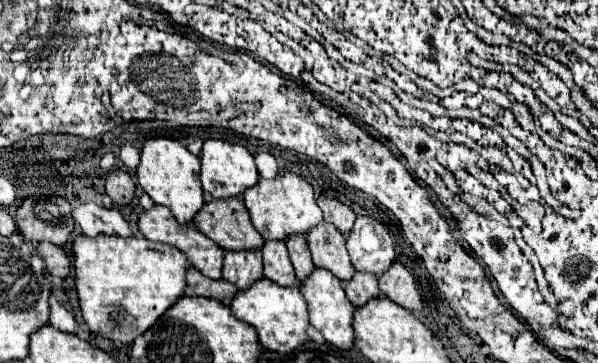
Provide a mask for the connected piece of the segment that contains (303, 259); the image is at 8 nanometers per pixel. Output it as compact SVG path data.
M291 237L291 243L287 243L287 249L289 249L291 261L293 261L297 279L305 281L315 269L313 261L311 261L311 251L307 247L307 239L305 237Z

